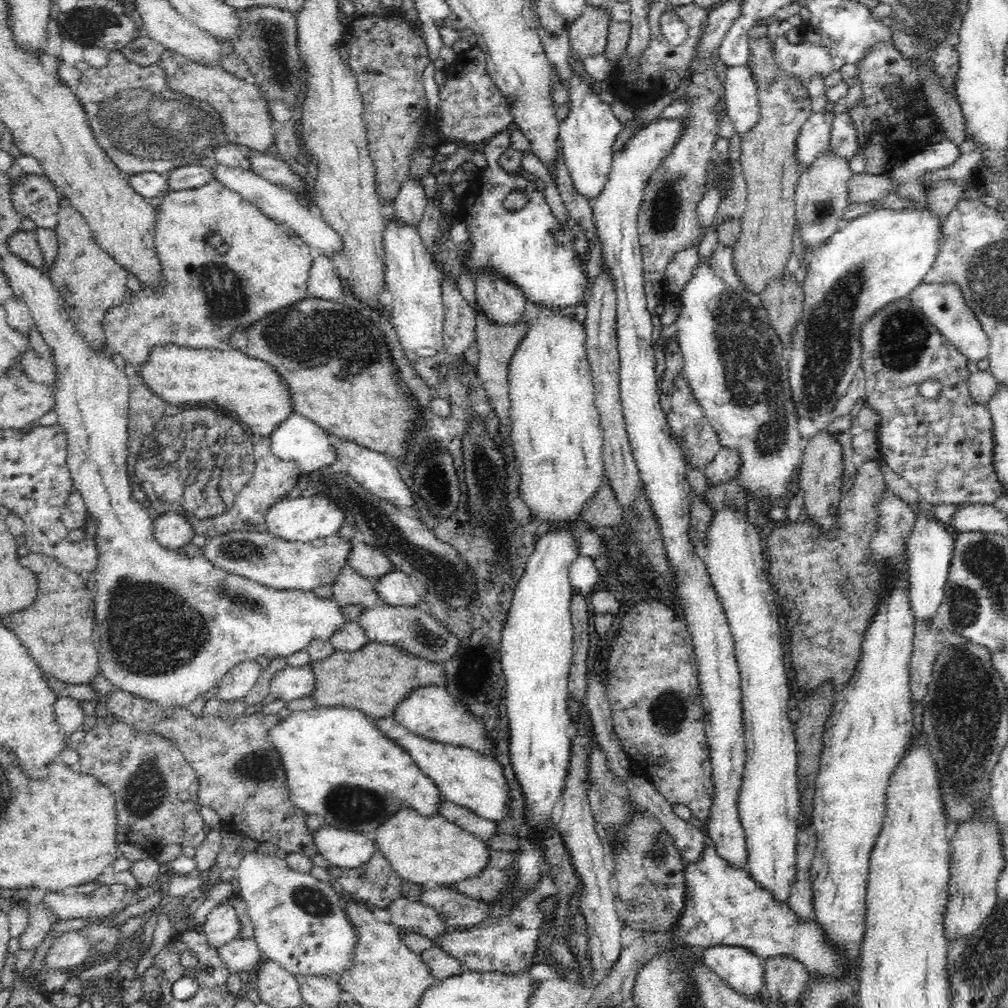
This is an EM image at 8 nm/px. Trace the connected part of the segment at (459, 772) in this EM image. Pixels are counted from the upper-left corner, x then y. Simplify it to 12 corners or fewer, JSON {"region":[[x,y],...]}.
{"region":[[374,720],[445,800],[504,822],[509,787],[496,760]]}

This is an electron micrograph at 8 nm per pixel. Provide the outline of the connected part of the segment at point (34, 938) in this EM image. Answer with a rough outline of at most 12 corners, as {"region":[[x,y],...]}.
{"region":[[41,902],[30,904],[30,922],[19,936],[19,950],[36,949],[57,914]]}

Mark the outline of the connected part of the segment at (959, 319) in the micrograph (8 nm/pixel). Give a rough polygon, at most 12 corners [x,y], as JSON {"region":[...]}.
{"region":[[921,283],[908,300],[968,360],[988,336],[961,286]]}

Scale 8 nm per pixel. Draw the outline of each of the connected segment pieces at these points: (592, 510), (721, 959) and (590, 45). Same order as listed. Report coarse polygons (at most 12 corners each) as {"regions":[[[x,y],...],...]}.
{"regions":[[[609,480],[582,508],[592,528],[618,525],[621,506]],[[708,947],[704,962],[730,990],[756,999],[764,963],[748,948]],[[587,6],[568,30],[570,58],[605,52],[610,9]]]}

